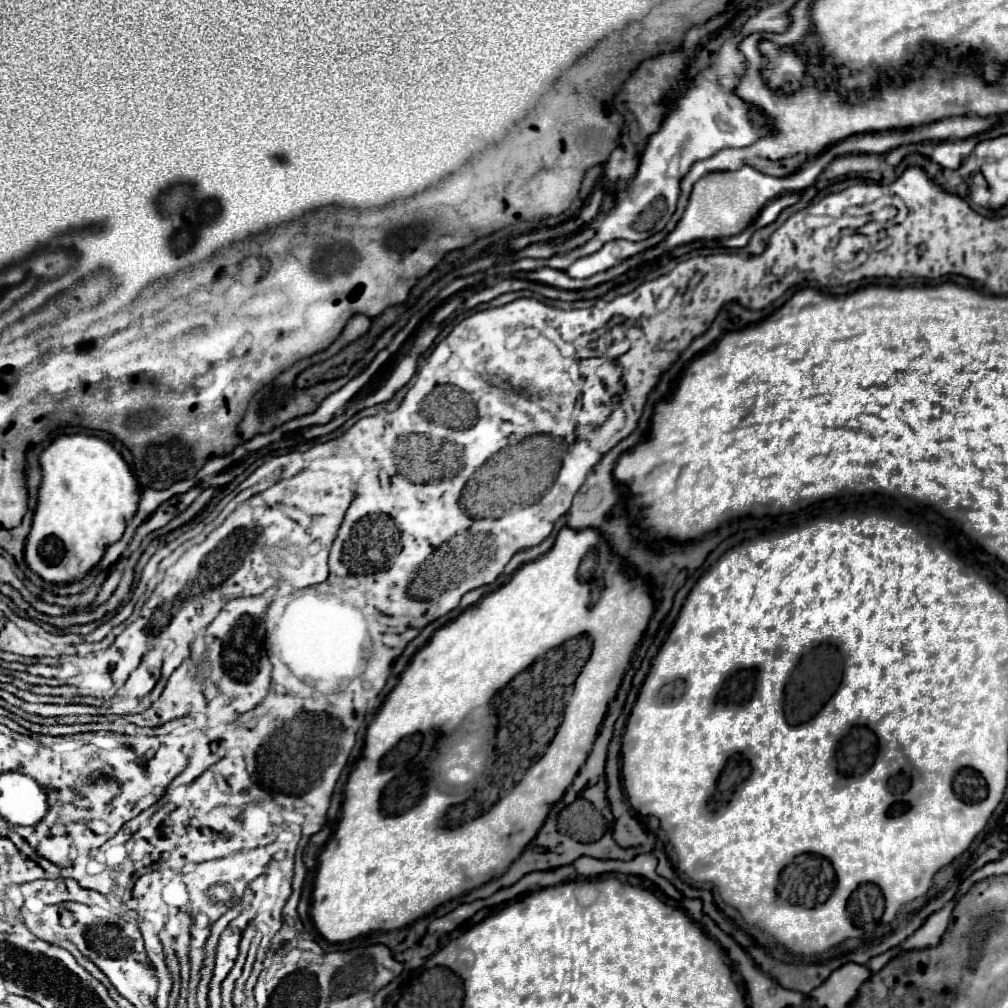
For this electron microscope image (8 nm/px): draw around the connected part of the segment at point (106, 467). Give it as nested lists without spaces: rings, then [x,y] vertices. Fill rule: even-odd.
[[[62,435],[40,455],[42,483],[38,493],[38,507],[32,521],[32,531],[26,539],[24,557],[28,567],[50,583],[72,583],[80,581],[104,555],[104,551],[116,543],[134,517],[140,501],[138,481],[122,455],[104,439],[96,435]]]

